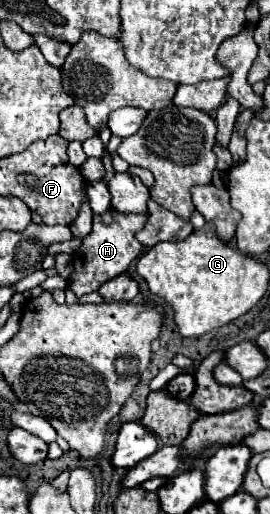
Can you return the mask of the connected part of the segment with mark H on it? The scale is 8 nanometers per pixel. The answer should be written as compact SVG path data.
M108 209L100 215L94 215L92 219L92 231L88 233L88 237L82 239L82 245L78 251L74 251L72 255L72 275L68 279L68 287L80 297L92 291L98 291L100 285L104 285L106 281L122 275L130 263L142 255L144 245L140 245L134 239L134 233L140 231L146 225L146 215L140 213L116 213L114 209Z

